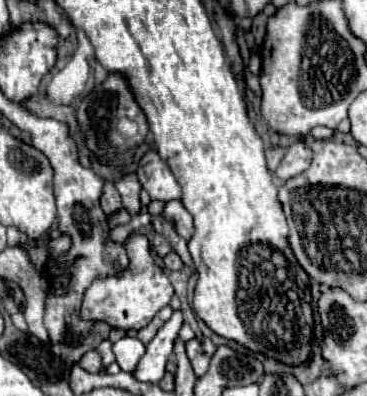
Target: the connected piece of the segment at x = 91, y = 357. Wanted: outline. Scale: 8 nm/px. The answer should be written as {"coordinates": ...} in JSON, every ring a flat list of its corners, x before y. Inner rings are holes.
{"coordinates":[[92,349,92,351,84,353,84,357,80,359,78,365,84,371,88,371,88,373,100,373,100,369,102,369,102,357,100,357,100,353,96,349]]}

